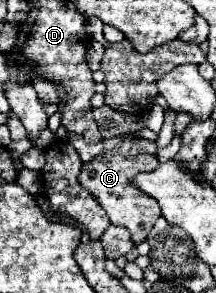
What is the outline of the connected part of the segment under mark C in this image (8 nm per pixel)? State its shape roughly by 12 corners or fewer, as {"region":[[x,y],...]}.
{"region":[[125,141],[85,163],[79,183],[113,225],[147,239],[159,205],[131,185],[157,169]]}

